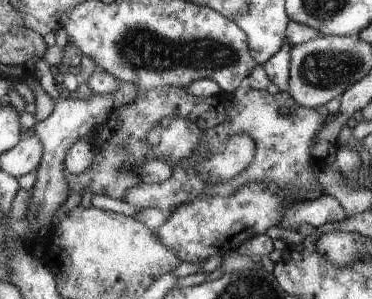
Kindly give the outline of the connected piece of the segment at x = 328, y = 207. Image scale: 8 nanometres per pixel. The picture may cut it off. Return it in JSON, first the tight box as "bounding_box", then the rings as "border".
{"bounding_box":[280,194,349,231],"border":[[[323,194],[316,199],[304,199],[289,206],[280,227],[298,231],[301,224],[318,227],[330,222],[343,222],[349,217],[333,196]]]}

